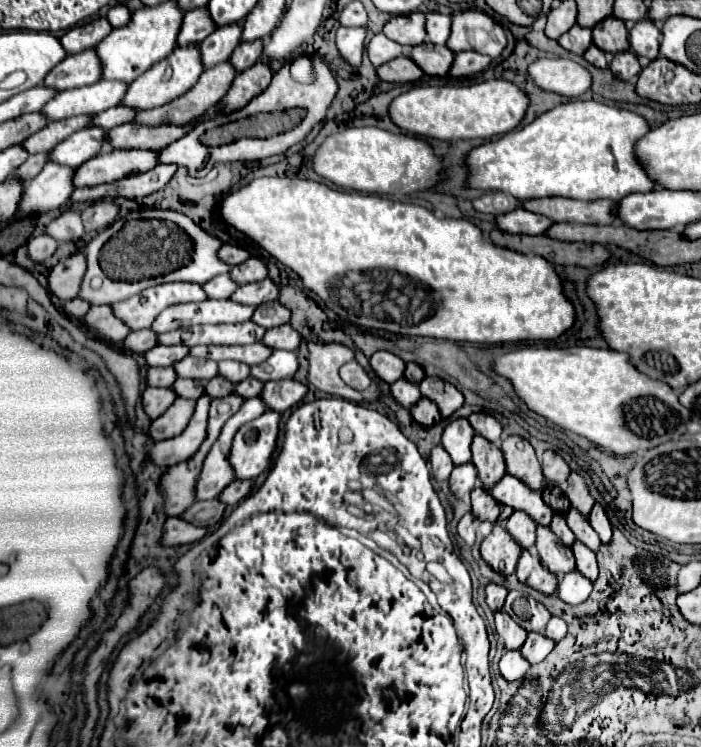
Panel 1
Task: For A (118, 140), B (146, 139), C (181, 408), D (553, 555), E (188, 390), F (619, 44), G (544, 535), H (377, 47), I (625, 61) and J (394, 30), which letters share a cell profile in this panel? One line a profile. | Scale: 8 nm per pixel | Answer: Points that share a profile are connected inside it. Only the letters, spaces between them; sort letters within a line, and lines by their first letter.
A B
C
D G
E
F
H
I
J

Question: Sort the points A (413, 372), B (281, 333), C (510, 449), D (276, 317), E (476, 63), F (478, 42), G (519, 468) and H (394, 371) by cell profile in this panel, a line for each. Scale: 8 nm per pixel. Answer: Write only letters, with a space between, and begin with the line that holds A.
A
B
C G
D
E
F
H

